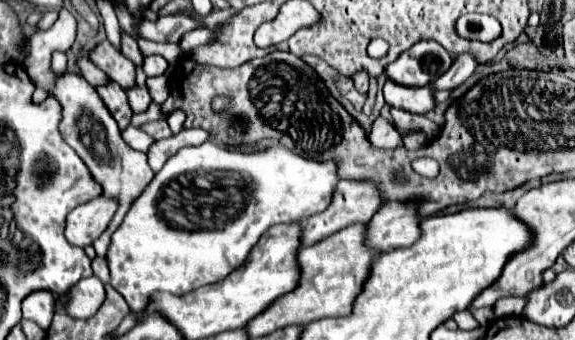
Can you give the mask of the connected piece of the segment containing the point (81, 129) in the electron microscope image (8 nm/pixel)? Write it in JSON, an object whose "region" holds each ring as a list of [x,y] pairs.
{"region":[[[67,72],[67,74],[59,76],[57,82],[55,82],[53,96],[63,106],[63,124],[61,124],[59,130],[63,132],[65,142],[69,142],[69,146],[85,162],[93,180],[101,184],[101,188],[103,188],[101,196],[113,198],[119,204],[111,224],[107,226],[107,230],[93,242],[93,248],[95,248],[97,256],[105,256],[111,234],[117,230],[117,226],[121,224],[121,220],[123,220],[125,212],[129,210],[131,202],[145,190],[145,186],[151,182],[155,172],[149,168],[145,152],[133,150],[129,144],[125,144],[115,118],[109,114],[107,106],[103,104],[103,100],[95,92],[95,88],[91,84],[87,84],[87,80],[83,80],[79,74],[69,74]]]}

